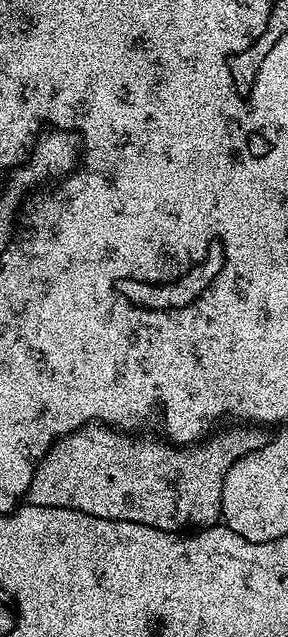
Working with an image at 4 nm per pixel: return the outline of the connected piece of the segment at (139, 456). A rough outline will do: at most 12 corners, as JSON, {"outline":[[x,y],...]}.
{"outline":[[99,422],[41,458],[27,503],[163,532],[221,519],[256,426],[191,446]]}

